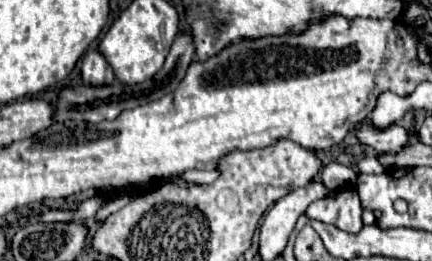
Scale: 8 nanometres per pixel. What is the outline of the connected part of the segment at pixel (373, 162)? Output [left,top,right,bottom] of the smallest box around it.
[357,158,383,174]

